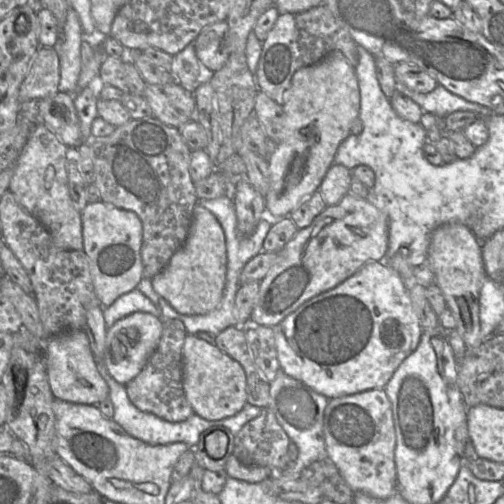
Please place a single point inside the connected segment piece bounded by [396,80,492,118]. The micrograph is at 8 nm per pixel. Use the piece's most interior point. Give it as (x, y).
(441, 102)

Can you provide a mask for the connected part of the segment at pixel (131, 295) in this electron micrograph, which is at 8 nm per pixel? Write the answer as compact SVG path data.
M133 289L119 296L110 306L103 309L106 328L110 328L117 320L134 312L146 312L163 318L160 309L149 298L138 289Z

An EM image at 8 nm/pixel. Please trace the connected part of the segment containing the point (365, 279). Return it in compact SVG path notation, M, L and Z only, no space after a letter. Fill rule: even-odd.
M371 261L336 287L305 303L273 326L280 370L327 398L384 389L399 365L417 348L422 328L398 273L385 261Z

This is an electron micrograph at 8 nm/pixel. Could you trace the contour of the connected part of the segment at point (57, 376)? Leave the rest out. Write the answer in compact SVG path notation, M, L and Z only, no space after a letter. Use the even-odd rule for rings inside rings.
M84 330L68 331L50 338L45 366L54 398L88 405L97 405L109 398L108 384L97 369L97 360L93 356Z

